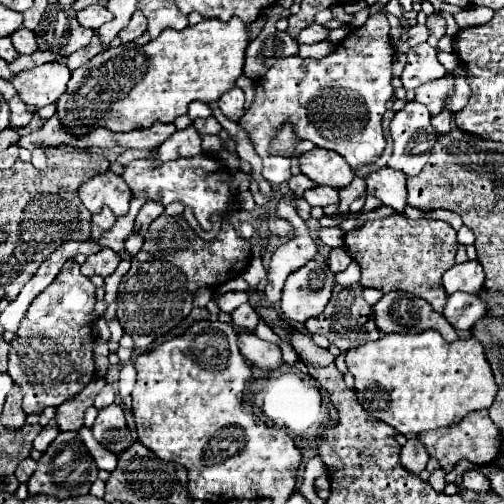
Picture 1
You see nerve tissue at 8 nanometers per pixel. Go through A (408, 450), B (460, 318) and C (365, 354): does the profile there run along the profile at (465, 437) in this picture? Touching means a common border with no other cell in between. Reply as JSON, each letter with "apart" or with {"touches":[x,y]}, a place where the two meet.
{"A":{"touches":[423,446]},"B":"apart","C":{"touches":[455,423]}}

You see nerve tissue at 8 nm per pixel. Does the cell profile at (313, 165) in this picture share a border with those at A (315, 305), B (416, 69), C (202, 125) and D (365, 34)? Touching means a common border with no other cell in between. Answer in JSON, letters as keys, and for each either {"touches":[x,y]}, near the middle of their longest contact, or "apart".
{"A":"apart","B":"apart","C":"apart","D":{"touches":[337,154]}}

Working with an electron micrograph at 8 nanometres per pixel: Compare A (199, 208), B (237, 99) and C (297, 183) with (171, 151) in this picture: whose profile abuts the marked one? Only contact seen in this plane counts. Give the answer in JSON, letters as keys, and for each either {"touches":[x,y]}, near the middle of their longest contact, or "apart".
{"A":{"touches":[179,157]},"B":"apart","C":"apart"}

